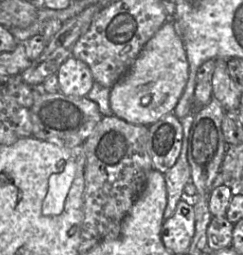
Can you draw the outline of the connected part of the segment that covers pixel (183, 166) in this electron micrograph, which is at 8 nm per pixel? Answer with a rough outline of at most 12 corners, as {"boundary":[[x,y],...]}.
{"boundary":[[194,113],[180,121],[181,152],[164,174],[167,205],[164,221],[174,214],[191,181],[187,150]]}

